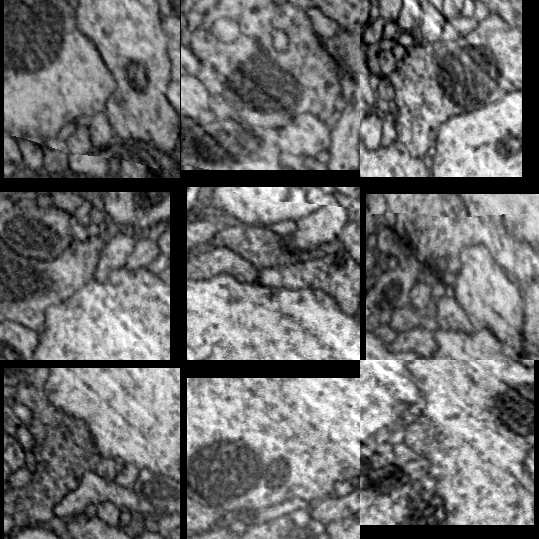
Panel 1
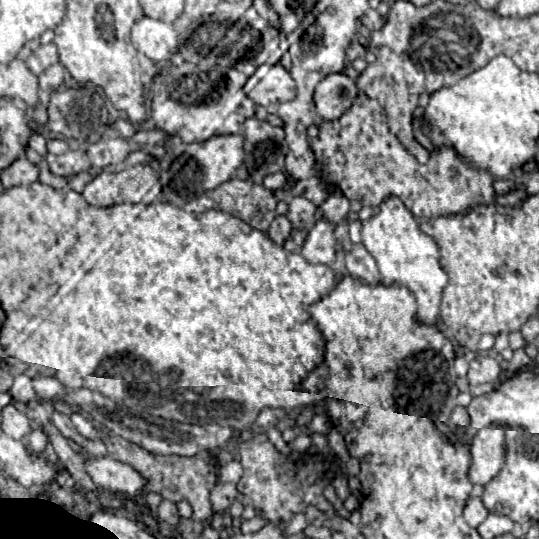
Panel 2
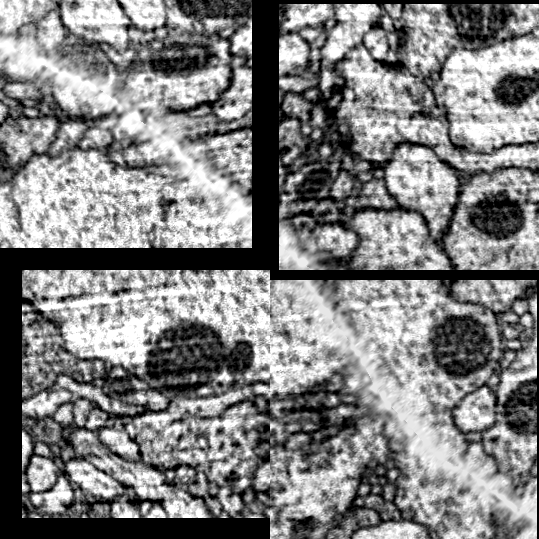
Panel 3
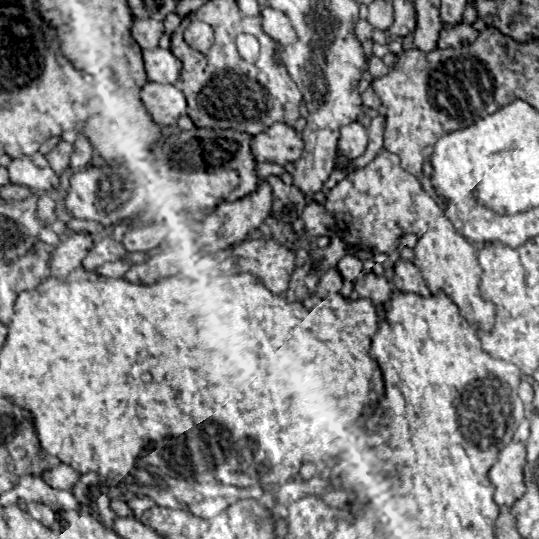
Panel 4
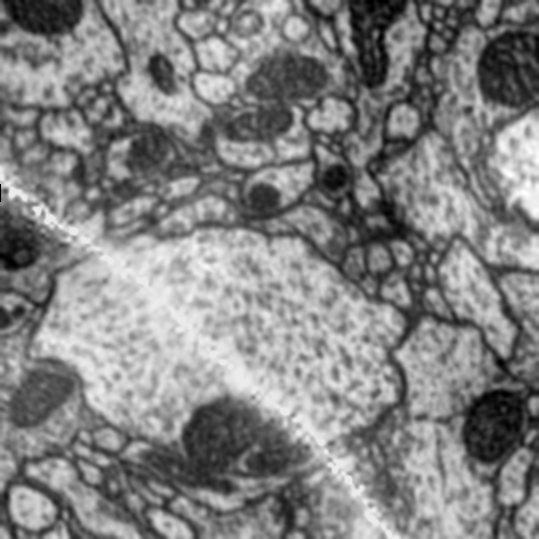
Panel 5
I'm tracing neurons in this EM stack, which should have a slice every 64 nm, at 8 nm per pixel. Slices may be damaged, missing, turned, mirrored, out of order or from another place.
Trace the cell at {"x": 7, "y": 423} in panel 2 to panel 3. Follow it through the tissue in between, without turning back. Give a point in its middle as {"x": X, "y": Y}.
{"x": 82, "y": 408}

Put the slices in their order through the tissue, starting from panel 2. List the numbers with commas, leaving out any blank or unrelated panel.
2, 5, 4, 1, 3

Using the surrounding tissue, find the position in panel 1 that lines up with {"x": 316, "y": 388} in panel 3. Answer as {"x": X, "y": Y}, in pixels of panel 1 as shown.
{"x": 366, "y": 436}

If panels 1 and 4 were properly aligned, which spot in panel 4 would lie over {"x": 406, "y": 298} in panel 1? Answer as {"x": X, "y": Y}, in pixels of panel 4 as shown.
{"x": 332, "y": 271}

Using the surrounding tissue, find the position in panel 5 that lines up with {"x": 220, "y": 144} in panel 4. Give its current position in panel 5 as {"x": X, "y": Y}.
{"x": 269, "y": 117}

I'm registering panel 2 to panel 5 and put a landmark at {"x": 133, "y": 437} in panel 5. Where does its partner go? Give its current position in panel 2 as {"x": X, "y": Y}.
{"x": 70, "y": 384}

